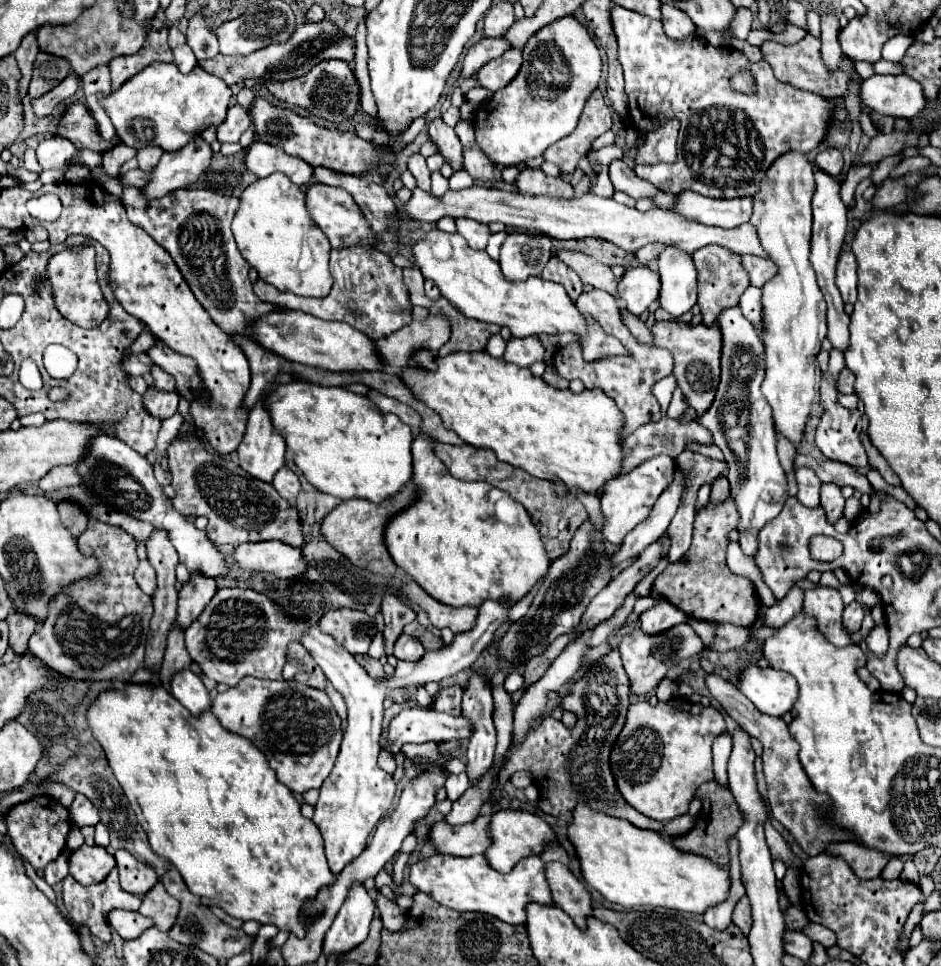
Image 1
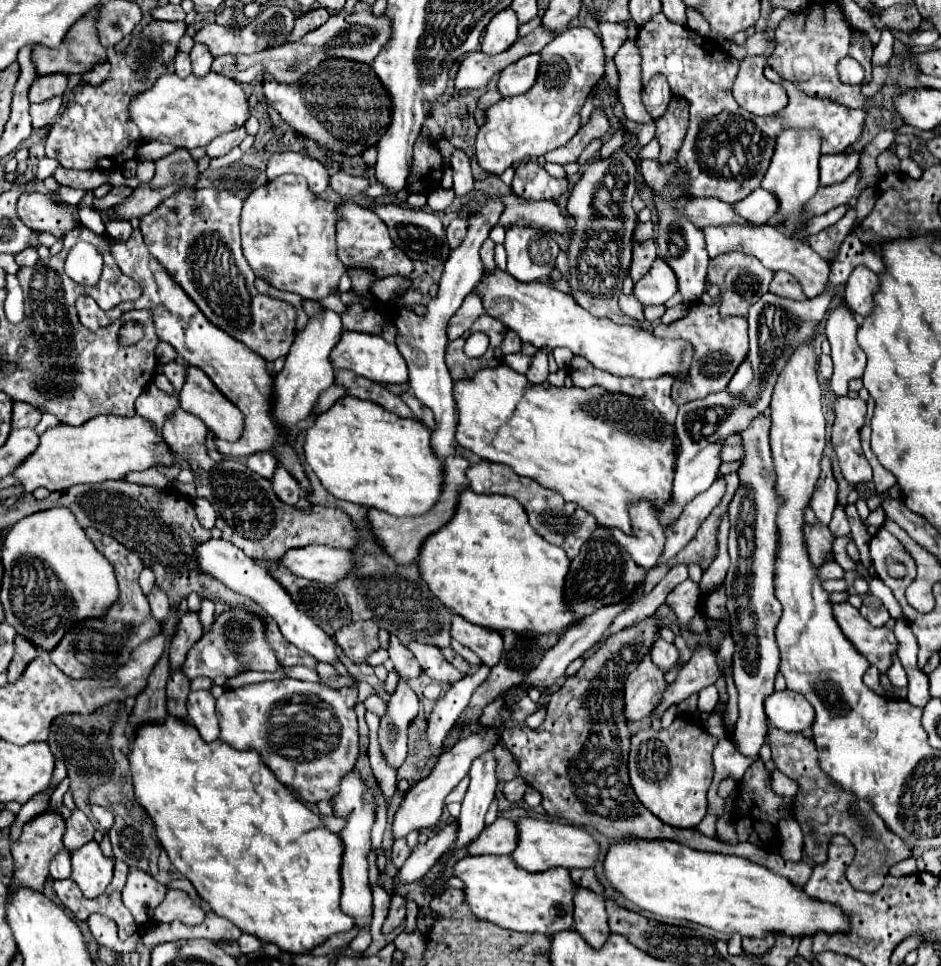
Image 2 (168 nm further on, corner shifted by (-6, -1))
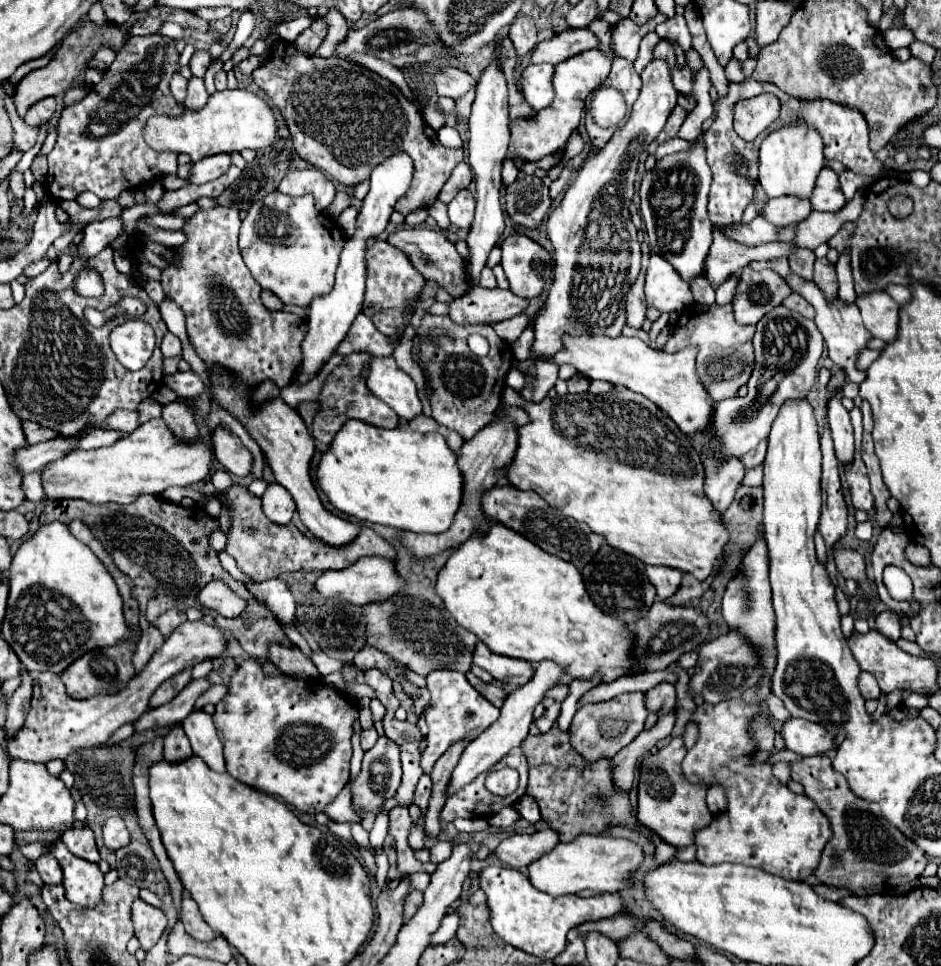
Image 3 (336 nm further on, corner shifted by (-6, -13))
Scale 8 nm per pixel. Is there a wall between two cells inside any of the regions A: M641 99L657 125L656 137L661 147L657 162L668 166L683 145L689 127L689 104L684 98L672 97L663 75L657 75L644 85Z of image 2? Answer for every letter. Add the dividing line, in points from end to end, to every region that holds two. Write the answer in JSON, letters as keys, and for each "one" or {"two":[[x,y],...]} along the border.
{"A":{"two":[[672,97],[668,101],[662,115],[654,119]]}}

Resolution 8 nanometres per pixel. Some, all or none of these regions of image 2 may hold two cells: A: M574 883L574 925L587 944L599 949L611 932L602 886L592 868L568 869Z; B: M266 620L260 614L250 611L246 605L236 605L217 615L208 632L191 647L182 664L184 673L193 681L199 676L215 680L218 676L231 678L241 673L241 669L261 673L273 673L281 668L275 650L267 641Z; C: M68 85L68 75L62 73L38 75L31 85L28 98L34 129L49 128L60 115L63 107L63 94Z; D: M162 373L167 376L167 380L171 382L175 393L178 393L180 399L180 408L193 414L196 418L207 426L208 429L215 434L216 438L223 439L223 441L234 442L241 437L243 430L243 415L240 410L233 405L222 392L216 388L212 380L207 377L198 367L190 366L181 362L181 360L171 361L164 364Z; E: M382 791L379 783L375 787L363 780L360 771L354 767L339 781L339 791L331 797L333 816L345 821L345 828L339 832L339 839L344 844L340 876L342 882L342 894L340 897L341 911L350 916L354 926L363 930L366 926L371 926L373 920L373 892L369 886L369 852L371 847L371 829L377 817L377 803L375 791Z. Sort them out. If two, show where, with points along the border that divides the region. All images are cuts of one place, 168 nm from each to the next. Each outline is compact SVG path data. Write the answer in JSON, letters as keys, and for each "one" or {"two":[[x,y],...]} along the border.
{"A":{"two":[[574,885],[587,886],[597,892],[601,892]]},"B":"one","C":{"two":[[62,95],[47,99],[32,103]]},"D":{"two":[[185,364],[183,366],[185,373],[184,381],[178,393]]},"E":"one"}

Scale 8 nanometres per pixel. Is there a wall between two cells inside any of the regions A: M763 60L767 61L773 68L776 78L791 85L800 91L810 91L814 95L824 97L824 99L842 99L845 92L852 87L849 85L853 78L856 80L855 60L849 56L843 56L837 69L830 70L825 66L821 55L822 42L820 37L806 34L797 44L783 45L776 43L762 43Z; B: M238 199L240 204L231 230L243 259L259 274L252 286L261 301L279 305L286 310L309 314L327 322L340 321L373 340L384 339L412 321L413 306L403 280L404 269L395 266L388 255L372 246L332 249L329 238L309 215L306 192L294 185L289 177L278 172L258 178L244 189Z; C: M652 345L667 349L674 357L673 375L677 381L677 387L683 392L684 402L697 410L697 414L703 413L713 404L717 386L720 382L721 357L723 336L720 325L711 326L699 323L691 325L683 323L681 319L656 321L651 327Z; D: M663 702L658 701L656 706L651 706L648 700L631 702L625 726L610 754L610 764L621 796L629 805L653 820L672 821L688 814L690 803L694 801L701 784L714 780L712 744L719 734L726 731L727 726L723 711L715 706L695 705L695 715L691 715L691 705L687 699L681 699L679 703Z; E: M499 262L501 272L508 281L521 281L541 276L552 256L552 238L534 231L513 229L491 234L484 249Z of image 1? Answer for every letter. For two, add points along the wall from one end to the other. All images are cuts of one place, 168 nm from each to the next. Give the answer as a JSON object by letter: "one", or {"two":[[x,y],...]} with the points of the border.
{"A":"one","B":{"two":[[332,249],[329,272],[333,282],[324,296],[310,297],[279,291],[259,278]]},"C":"one","D":"one","E":{"two":[[508,232],[500,245],[498,260]]}}

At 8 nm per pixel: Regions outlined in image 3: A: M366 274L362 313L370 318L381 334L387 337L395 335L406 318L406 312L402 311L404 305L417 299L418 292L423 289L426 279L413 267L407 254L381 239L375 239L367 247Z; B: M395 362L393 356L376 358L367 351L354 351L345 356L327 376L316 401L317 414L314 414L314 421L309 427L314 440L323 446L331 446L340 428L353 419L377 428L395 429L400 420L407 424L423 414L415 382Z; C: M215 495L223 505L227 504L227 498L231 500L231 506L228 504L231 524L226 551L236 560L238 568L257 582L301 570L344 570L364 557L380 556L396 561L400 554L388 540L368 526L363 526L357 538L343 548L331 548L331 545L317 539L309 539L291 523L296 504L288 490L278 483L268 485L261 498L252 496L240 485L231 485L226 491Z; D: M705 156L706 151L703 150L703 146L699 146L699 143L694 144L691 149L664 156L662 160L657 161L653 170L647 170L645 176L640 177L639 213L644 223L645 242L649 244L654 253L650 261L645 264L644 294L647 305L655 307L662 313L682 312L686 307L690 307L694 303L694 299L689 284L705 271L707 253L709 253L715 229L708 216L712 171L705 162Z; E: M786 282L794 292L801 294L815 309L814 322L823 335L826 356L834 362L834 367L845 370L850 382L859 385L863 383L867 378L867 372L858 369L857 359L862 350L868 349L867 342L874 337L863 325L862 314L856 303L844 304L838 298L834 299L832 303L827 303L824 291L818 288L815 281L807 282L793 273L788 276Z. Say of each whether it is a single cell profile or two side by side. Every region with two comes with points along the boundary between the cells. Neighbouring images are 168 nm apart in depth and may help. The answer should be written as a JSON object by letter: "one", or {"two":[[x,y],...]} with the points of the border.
{"A":"one","B":{"two":[[372,357],[365,379],[366,386],[377,397],[382,399],[400,419]]},"C":{"two":[[260,498],[262,512],[269,519],[279,524],[290,523]]},"D":{"two":[[654,253],[656,252],[666,260],[688,284]]},"E":"one"}

